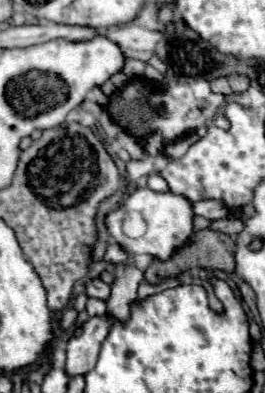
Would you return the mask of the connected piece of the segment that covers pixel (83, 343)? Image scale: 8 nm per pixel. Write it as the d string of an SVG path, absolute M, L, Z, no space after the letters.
M110 315L92 317L82 325L82 333L68 341L68 347L66 347L68 355L66 355L66 367L64 367L68 377L86 375L88 371L94 369L100 345L106 339L112 321L114 317Z

